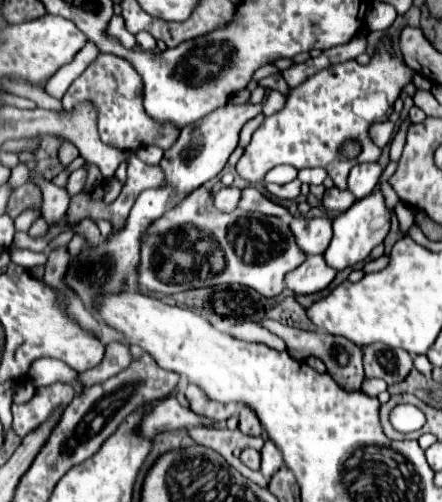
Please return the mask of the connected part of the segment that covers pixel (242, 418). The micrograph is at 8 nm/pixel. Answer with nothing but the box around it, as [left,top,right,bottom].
[239,405,263,435]

